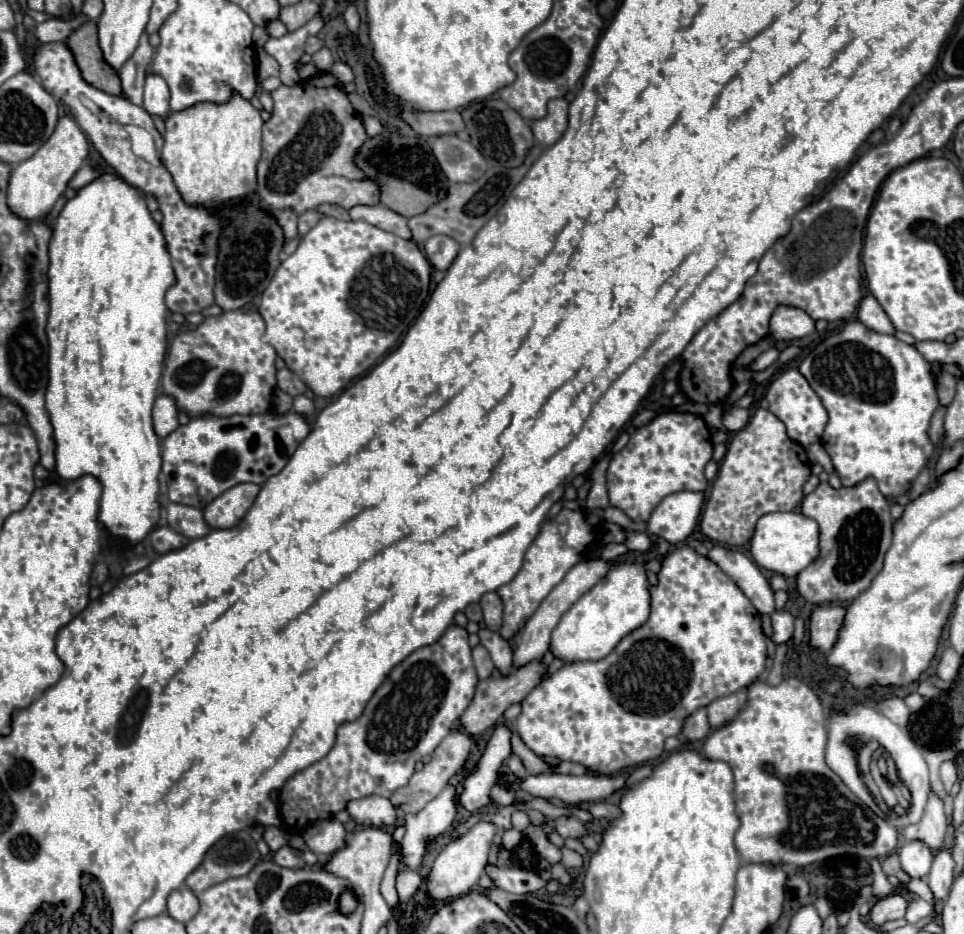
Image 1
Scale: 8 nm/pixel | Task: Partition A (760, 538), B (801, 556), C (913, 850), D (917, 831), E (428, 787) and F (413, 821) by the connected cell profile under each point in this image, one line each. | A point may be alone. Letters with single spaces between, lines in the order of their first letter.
A B
C
D
E
F

